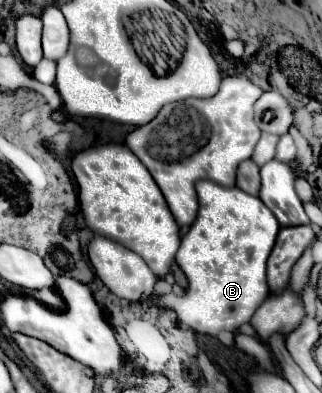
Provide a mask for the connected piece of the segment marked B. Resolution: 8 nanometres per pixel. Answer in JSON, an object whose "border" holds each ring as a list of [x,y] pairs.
{"border":[[[201,180],[195,188],[199,194],[197,220],[181,238],[181,248],[175,258],[189,286],[183,296],[154,292],[151,298],[153,304],[175,312],[177,320],[191,330],[217,336],[223,330],[235,332],[241,324],[249,322],[257,306],[269,296],[265,264],[281,226],[257,196],[249,196],[237,186],[225,188]]]}

